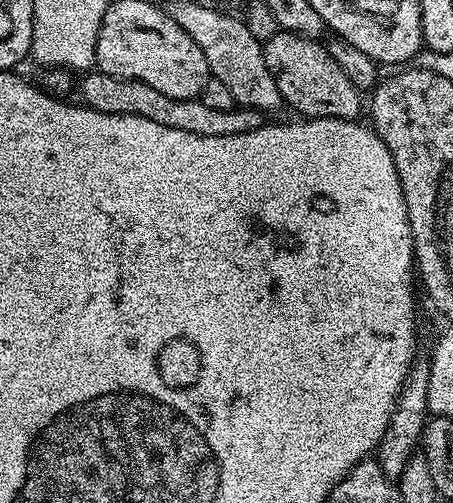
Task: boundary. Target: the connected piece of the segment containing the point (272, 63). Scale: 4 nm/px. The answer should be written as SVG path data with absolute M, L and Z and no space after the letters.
M283 30L273 31L269 40L263 41L266 66L274 74L274 82L280 91L280 99L285 105L293 104L304 118L338 118L351 120L359 117L361 89L346 78L342 66L334 62L331 51L320 45L319 39L299 36Z

